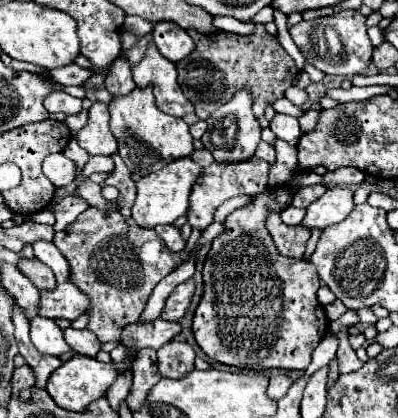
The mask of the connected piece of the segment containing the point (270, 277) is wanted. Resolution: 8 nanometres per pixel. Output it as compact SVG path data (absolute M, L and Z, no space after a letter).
M276 188L276 192L254 196L250 206L234 210L226 218L226 232L212 242L212 248L206 256L202 278L204 292L198 302L192 330L198 346L216 362L248 368L248 370L268 370L268 368L284 368L284 370L304 370L310 364L310 354L316 344L328 334L330 320L322 304L316 298L316 290L320 288L320 278L316 276L316 268L312 262L286 258L276 252L272 238L264 226L268 210L280 212L292 200L290 188Z

